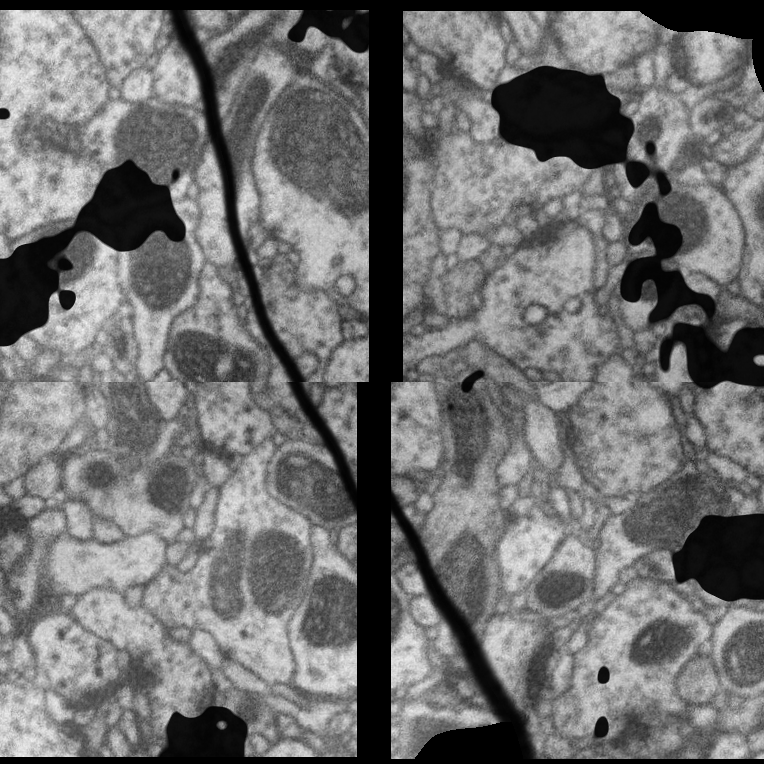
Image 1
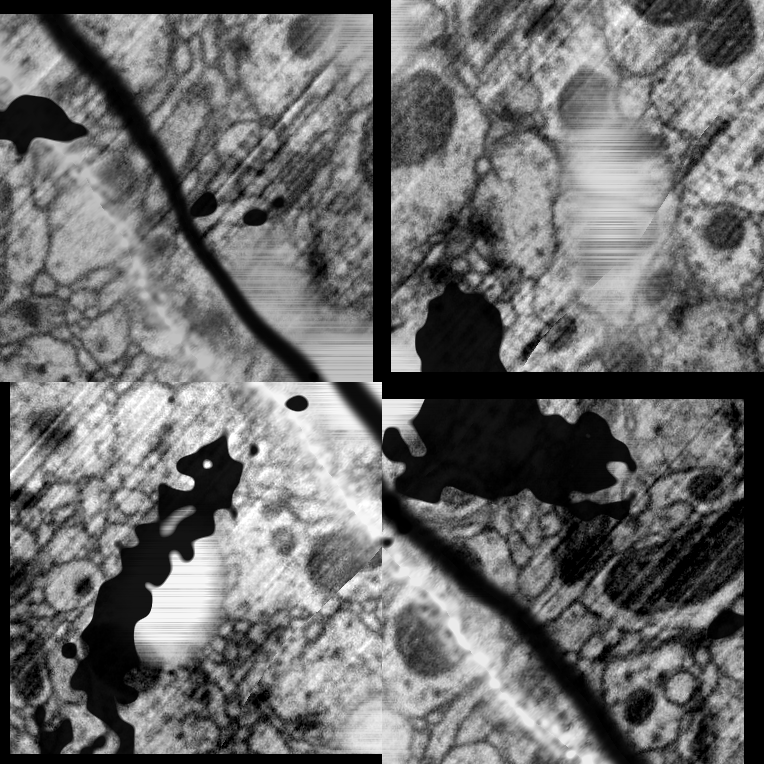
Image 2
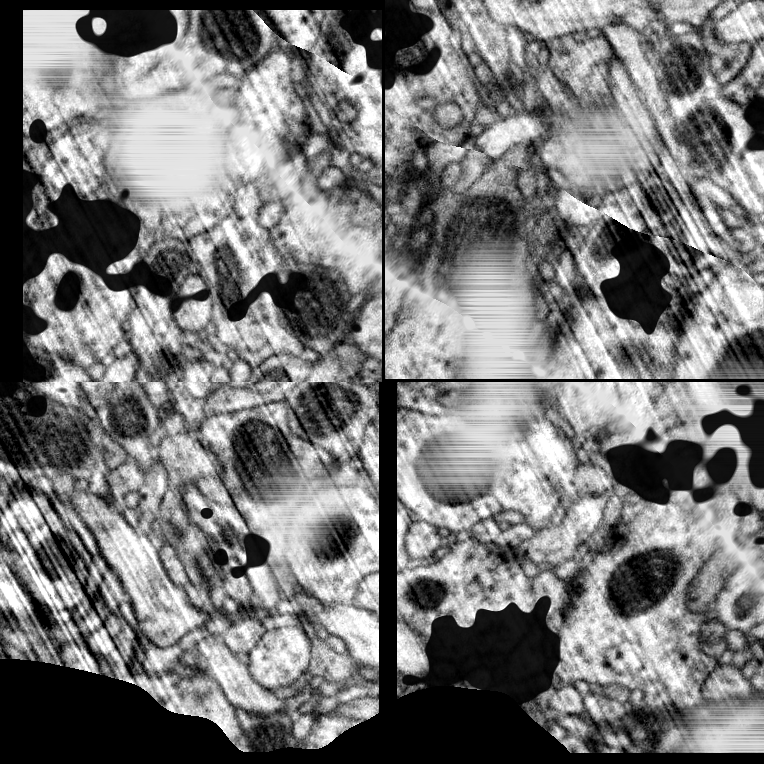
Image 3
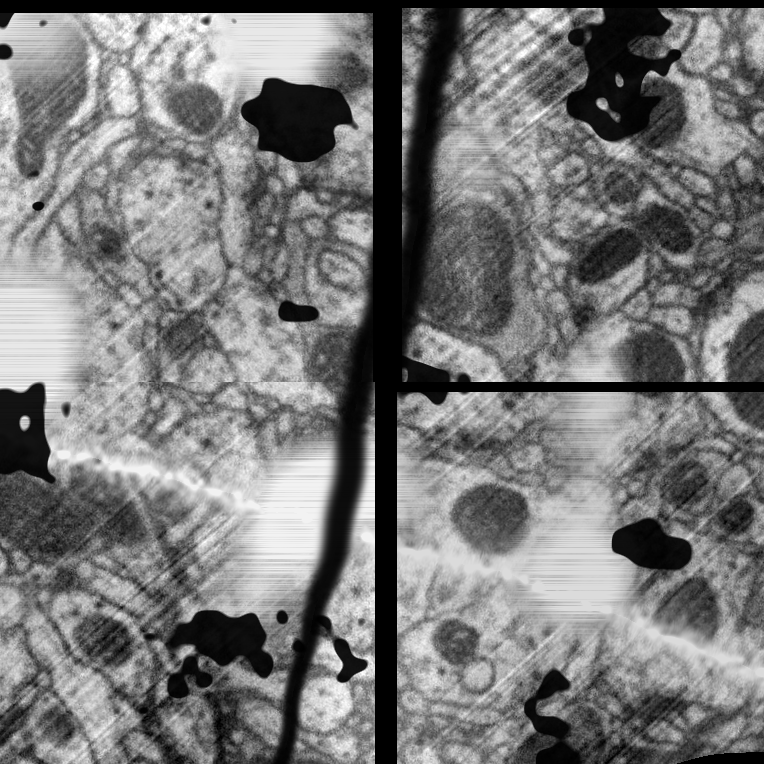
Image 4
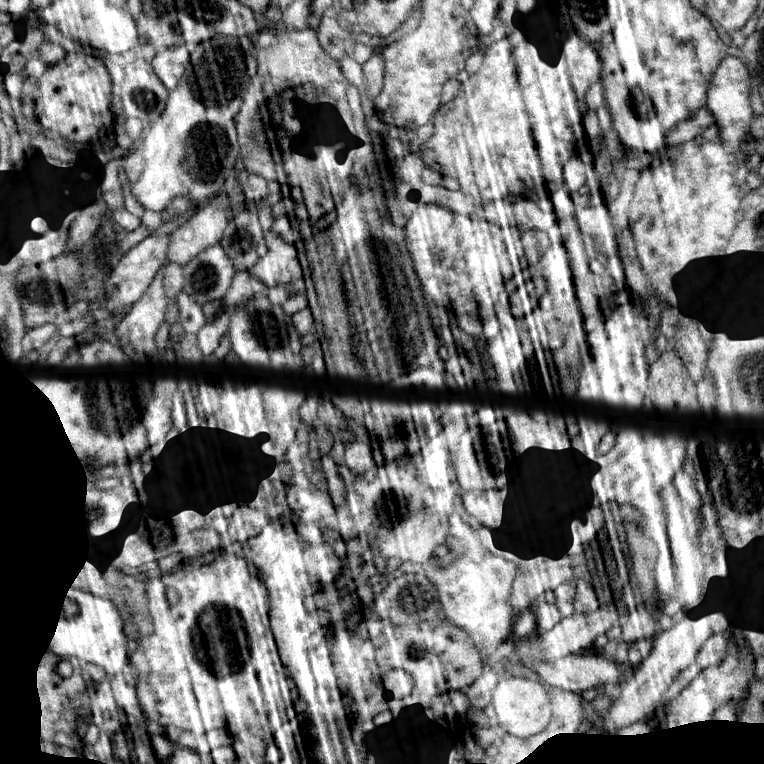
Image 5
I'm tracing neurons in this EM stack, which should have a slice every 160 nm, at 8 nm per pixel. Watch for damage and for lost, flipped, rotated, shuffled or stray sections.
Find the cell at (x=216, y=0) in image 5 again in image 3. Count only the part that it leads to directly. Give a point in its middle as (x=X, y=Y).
(x=579, y=9)

